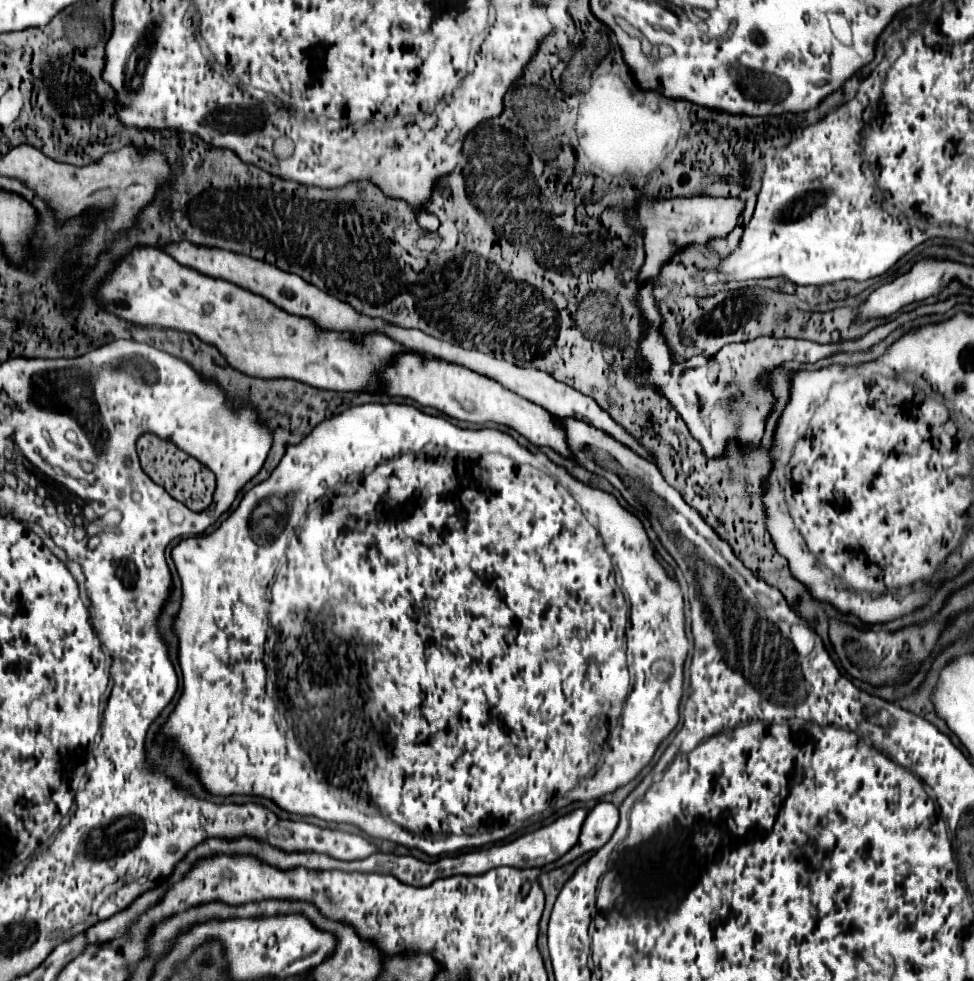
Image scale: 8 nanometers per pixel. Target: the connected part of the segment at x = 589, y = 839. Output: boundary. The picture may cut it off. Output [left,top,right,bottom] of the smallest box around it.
[548,802,618,868]

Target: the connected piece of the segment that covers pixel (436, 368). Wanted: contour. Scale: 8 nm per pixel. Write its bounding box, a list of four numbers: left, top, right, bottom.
[384,354,574,460]

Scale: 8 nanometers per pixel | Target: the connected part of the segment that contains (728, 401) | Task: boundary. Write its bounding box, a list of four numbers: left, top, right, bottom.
[626,326,832,458]

